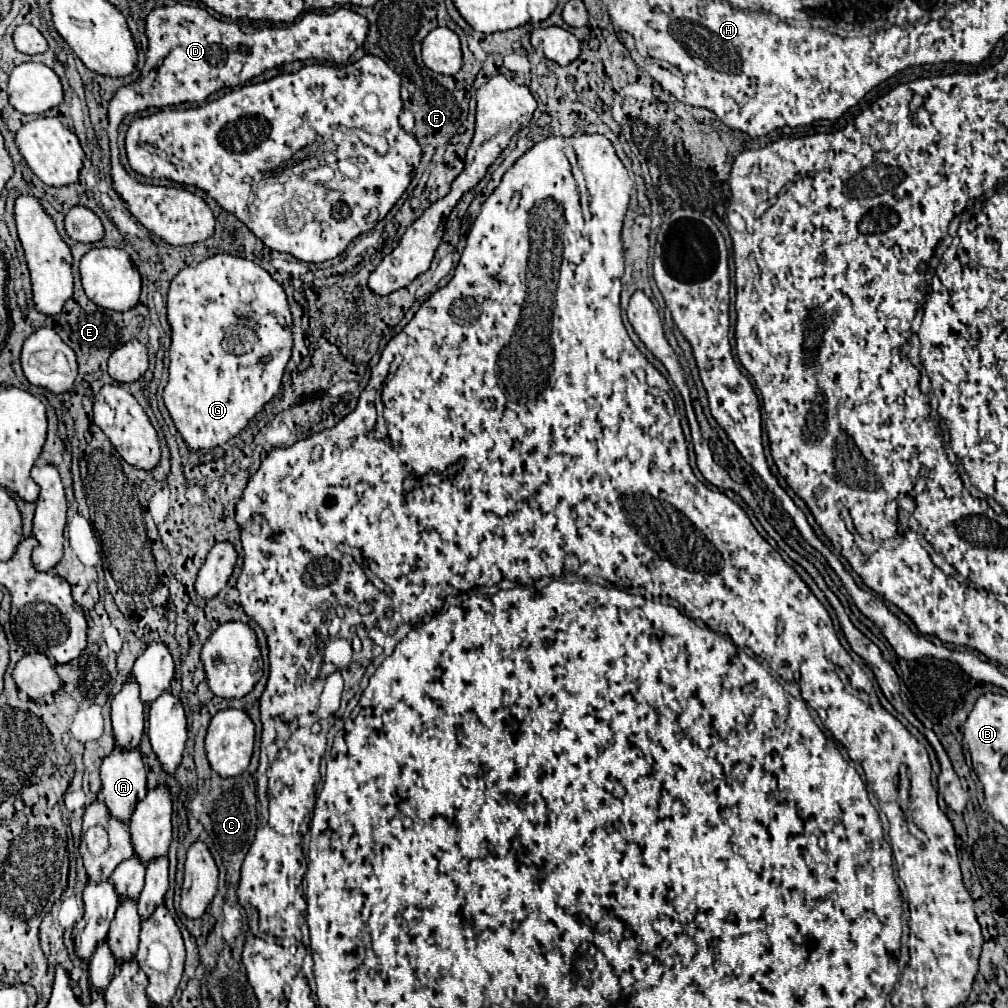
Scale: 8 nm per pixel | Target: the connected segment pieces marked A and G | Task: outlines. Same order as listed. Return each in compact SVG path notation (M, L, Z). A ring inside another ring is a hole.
M115 748L101 766L101 782L103 782L103 790L101 790L101 798L103 804L109 808L109 814L115 820L121 822L129 822L129 816L133 814L133 808L147 796L147 786L145 786L145 770L143 770L143 760L139 750L129 750L123 752L119 748Z
M217 254L217 256L209 256L207 260L199 262L197 266L187 266L183 268L173 280L171 280L171 288L169 288L169 296L167 296L167 320L171 324L171 348L169 348L169 382L163 390L163 402L165 408L169 412L169 416L175 422L175 428L179 430L179 434L183 436L185 444L189 450L197 452L197 450L211 450L217 446L223 446L227 440L235 438L247 424L249 420L263 410L263 406L279 392L281 388L281 378L285 372L285 366L291 358L291 346L293 346L293 336L291 336L291 312L289 312L289 304L285 298L283 288L269 276L269 272L265 272L261 266L257 266L255 262L249 262L245 258L237 258L231 254Z

